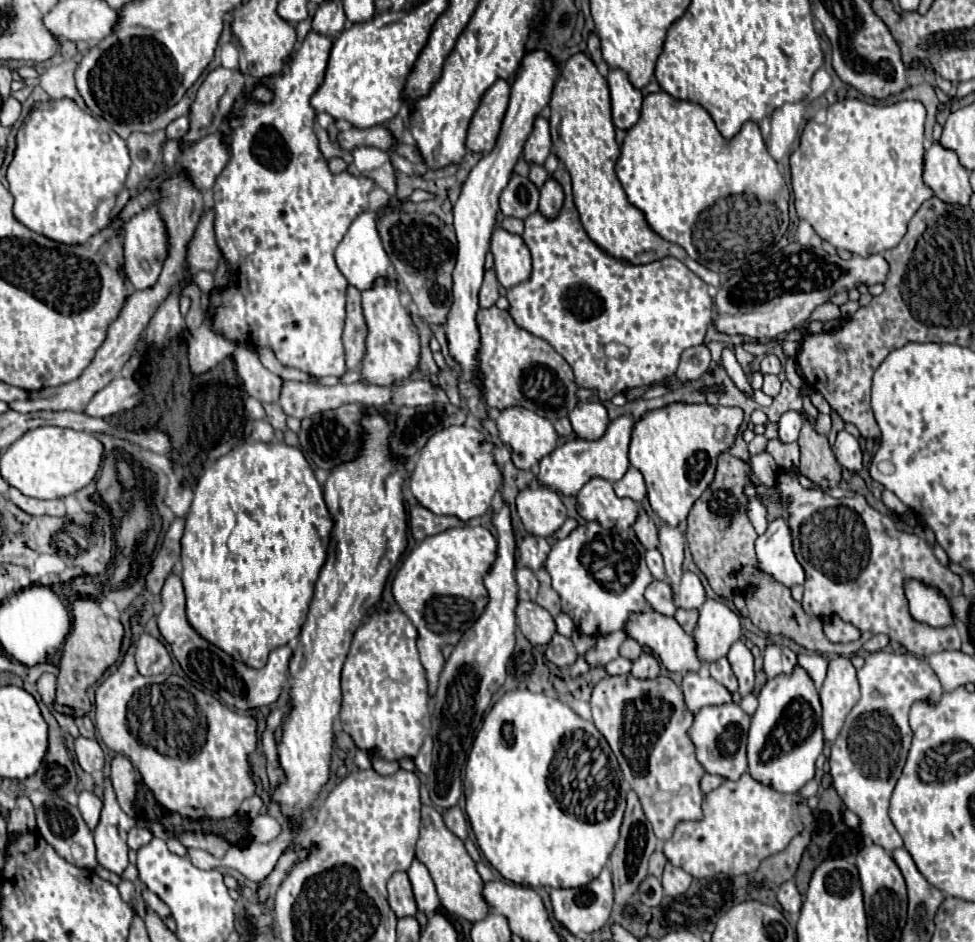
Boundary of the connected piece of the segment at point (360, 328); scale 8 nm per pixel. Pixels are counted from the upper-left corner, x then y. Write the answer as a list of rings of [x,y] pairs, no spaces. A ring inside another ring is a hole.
[[[355,287],[347,289],[347,319],[343,331],[345,355],[351,355],[347,361],[347,369],[353,371],[359,367],[365,355],[365,339],[367,339],[367,323],[361,311],[361,293]]]

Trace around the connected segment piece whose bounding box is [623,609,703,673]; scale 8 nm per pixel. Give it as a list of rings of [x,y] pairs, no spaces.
[[[653,609],[631,613],[631,617],[627,619],[623,631],[627,633],[627,637],[635,639],[639,645],[651,649],[651,653],[661,659],[661,663],[667,667],[667,671],[679,671],[679,673],[683,673],[683,671],[699,671],[703,667],[701,661],[697,659],[697,653],[695,653],[693,635],[683,633],[681,625],[673,617],[659,615]]]

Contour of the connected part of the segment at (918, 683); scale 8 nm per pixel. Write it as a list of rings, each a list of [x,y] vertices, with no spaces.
[[[871,653],[865,659],[865,665],[857,671],[857,679],[861,685],[861,699],[847,715],[843,729],[831,747],[831,777],[845,807],[859,815],[861,831],[869,835],[873,843],[891,853],[893,849],[903,847],[903,839],[887,811],[891,793],[911,747],[911,727],[907,719],[909,707],[917,699],[937,703],[943,689],[929,663],[911,653]]]

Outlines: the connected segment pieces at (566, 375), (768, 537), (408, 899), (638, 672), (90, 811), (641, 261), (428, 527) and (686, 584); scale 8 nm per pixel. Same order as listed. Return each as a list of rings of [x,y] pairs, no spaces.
[[[497,307],[491,309],[479,309],[477,313],[477,325],[481,333],[481,351],[479,351],[479,361],[481,361],[481,375],[483,375],[483,389],[487,397],[487,405],[493,409],[507,409],[513,405],[527,407],[529,411],[535,411],[537,415],[543,415],[549,421],[557,421],[559,417],[567,417],[569,411],[577,405],[577,385],[573,379],[573,371],[569,363],[543,339],[519,329],[511,315],[507,311],[501,311]]]
[[[779,517],[775,521],[769,523],[767,531],[755,541],[755,551],[757,551],[757,559],[759,559],[759,567],[773,575],[777,581],[781,581],[783,585],[787,587],[793,587],[797,583],[803,583],[805,581],[805,571],[801,567],[801,563],[797,561],[795,553],[793,553],[793,547],[791,547],[791,529],[787,527],[787,519],[785,517]]]
[[[401,871],[393,873],[387,883],[387,891],[389,891],[389,905],[399,919],[413,917],[417,913],[417,903],[413,897],[407,873],[401,873]]]
[[[641,653],[641,657],[637,661],[633,661],[631,673],[637,679],[657,679],[659,677],[659,663],[653,655]]]
[[[81,791],[79,793],[79,811],[81,811],[85,823],[91,829],[95,829],[95,825],[99,823],[101,807],[103,807],[103,803],[101,803],[101,799],[95,793],[91,793],[91,791]]]
[[[573,55],[561,67],[561,77],[553,87],[549,105],[553,149],[573,179],[575,205],[591,241],[611,257],[629,265],[647,265],[665,257],[675,257],[685,263],[695,275],[699,275],[707,285],[719,285],[717,273],[693,261],[683,247],[669,243],[653,233],[647,227],[643,213],[627,201],[627,195],[615,175],[619,145],[615,141],[615,125],[611,119],[609,87],[587,55]]]
[[[421,505],[411,507],[409,517],[411,517],[411,535],[413,535],[415,541],[423,541],[429,535],[437,535],[437,533],[441,533],[441,531],[445,531],[449,527],[463,525],[455,517],[439,517],[439,515],[433,515],[431,511],[427,511]]]
[[[685,571],[683,579],[681,579],[681,589],[677,595],[677,607],[699,609],[703,605],[703,601],[705,601],[705,589],[703,589],[699,577],[691,571]]]

